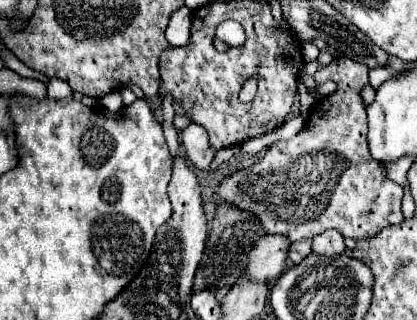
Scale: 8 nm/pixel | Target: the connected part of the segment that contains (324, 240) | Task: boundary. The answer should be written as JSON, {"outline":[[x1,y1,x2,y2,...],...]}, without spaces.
{"outline":[[325,230,313,238,313,252,321,256,333,256,345,252,345,240,337,230]]}

